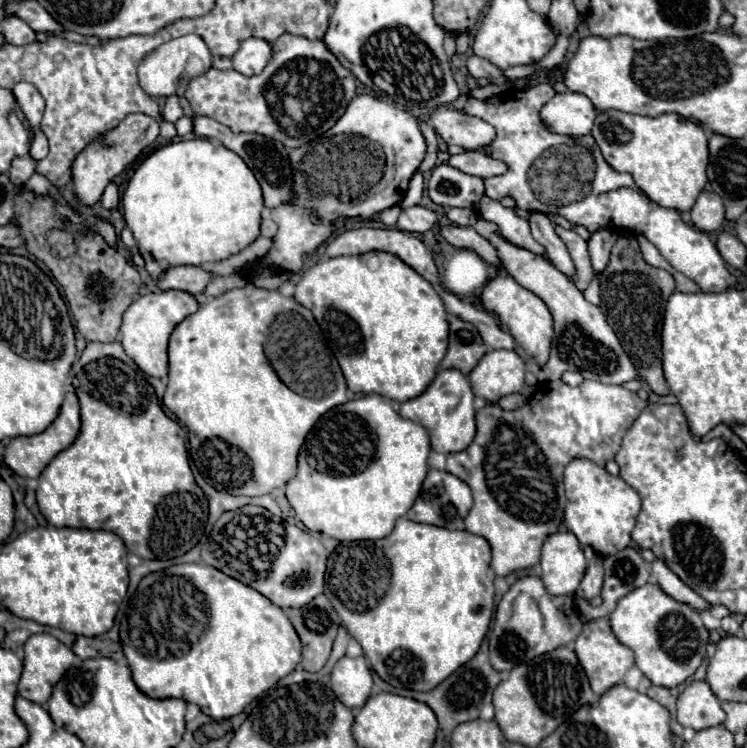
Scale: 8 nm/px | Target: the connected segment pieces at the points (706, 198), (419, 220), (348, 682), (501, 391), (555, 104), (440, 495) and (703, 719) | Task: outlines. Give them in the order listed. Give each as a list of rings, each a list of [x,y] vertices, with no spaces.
[[[702,191],[696,199],[696,205],[692,207],[690,215],[692,215],[694,227],[710,233],[710,231],[720,229],[722,223],[726,221],[726,207],[718,193]]]
[[[422,205],[402,209],[398,217],[398,229],[408,233],[426,233],[434,225],[436,225],[436,213]]]
[[[342,657],[332,669],[332,691],[350,709],[360,709],[370,697],[372,675],[364,657]]]
[[[488,351],[468,375],[476,397],[496,403],[500,397],[524,387],[526,365],[516,351]]]
[[[558,93],[554,95],[540,111],[540,117],[548,131],[570,135],[570,137],[582,137],[588,135],[594,119],[596,109],[588,97],[582,93]]]
[[[430,469],[428,477],[422,483],[422,491],[420,491],[416,503],[408,511],[408,519],[418,521],[418,523],[446,527],[446,529],[464,529],[464,517],[468,515],[470,507],[472,507],[472,491],[462,479],[458,479],[456,475],[452,475],[448,471]]]
[[[692,681],[678,697],[678,723],[696,731],[720,725],[724,711],[706,681]]]

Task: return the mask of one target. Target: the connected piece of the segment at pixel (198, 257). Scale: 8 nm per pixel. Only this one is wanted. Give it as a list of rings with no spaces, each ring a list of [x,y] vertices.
[[[210,139],[168,143],[146,157],[128,181],[122,197],[124,219],[138,247],[170,265],[222,261],[248,247],[260,235],[262,189],[248,165]]]

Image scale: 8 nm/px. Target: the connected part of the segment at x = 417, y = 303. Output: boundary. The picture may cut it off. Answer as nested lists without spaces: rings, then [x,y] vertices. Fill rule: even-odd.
[[[368,251],[320,261],[300,275],[294,299],[312,311],[338,359],[348,389],[354,393],[378,393],[392,401],[408,401],[430,385],[446,355],[448,321],[442,299],[424,277],[392,253]]]

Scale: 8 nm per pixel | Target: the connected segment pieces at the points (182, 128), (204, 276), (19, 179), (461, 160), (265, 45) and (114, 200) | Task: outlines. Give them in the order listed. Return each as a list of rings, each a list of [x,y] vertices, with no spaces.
[[[192,115],[180,117],[174,125],[176,125],[176,131],[178,131],[180,137],[190,137],[192,131],[194,131],[194,119],[192,119]]]
[[[172,267],[160,279],[160,289],[182,289],[192,295],[202,293],[212,279],[212,273],[202,267]]]
[[[30,155],[16,157],[10,167],[10,179],[14,185],[24,185],[34,171],[36,171],[36,159],[32,159]]]
[[[464,151],[460,155],[452,155],[450,165],[468,175],[478,175],[482,179],[504,175],[508,171],[508,165],[504,161],[490,157],[486,151]]]
[[[250,37],[232,57],[234,69],[242,75],[258,75],[272,59],[272,45],[260,37]]]
[[[110,183],[110,185],[106,187],[106,191],[104,191],[104,195],[102,195],[102,205],[104,205],[106,209],[114,209],[114,207],[118,205],[118,187],[116,187],[116,183]]]

